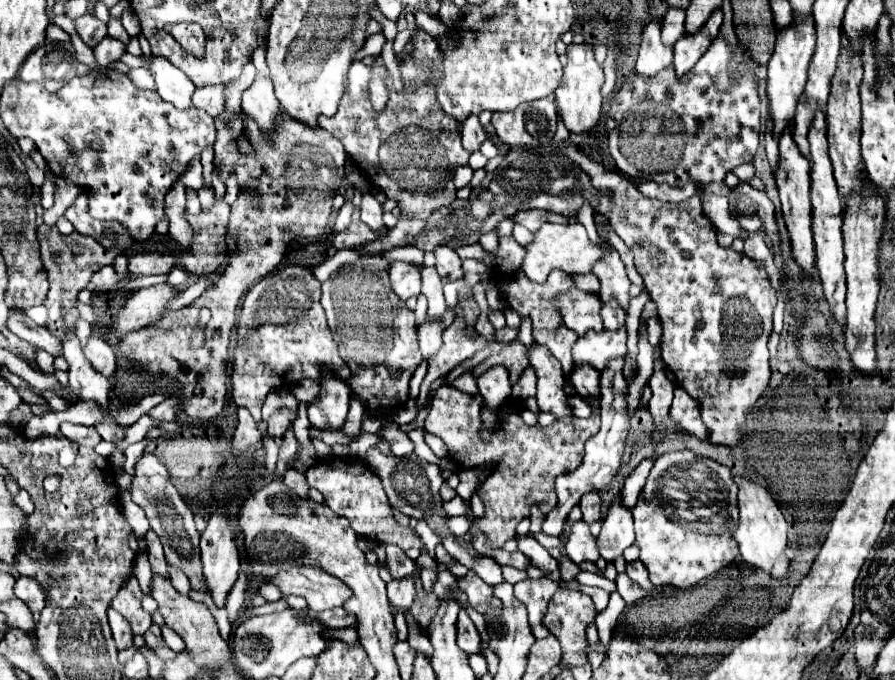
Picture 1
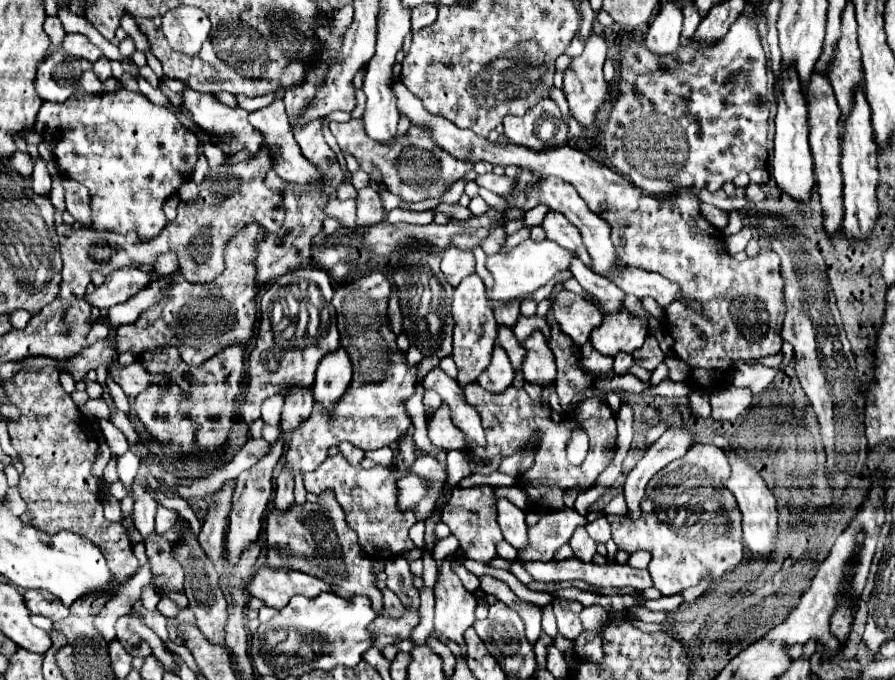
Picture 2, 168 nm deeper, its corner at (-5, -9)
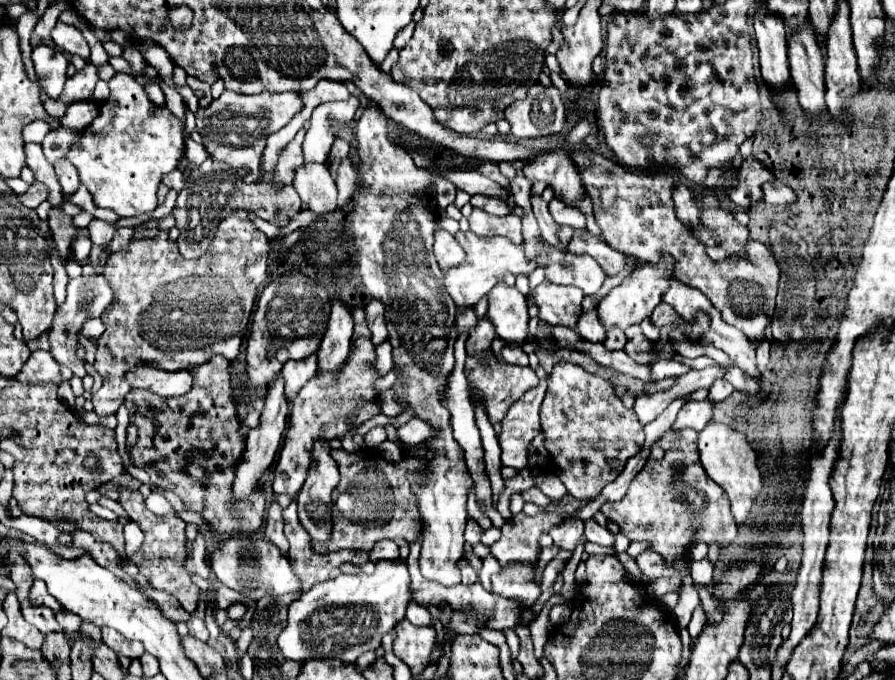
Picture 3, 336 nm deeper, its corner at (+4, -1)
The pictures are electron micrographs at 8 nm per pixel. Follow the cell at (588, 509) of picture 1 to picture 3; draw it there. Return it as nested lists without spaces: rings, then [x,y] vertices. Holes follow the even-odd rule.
[[[595,520],[585,522],[585,538],[589,542],[599,544],[599,546],[613,546],[615,544],[615,536],[605,526],[599,526]]]

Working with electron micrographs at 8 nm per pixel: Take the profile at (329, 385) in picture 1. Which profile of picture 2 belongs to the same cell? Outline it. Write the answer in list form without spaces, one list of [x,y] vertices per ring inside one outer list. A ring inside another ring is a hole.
[[[340,348],[334,354],[328,354],[322,358],[316,370],[316,380],[312,386],[314,392],[314,404],[322,406],[324,410],[332,410],[340,396],[348,390],[352,380],[352,364],[344,348]]]

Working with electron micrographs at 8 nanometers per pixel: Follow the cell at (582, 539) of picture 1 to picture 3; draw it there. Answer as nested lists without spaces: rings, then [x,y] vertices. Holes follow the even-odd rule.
[[[565,518],[561,524],[549,530],[555,546],[563,550],[575,550],[577,540],[583,536],[583,520],[579,518]]]

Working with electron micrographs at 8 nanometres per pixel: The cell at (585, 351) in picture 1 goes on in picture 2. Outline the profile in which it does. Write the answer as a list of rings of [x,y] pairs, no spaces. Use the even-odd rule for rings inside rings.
[[[624,308],[616,314],[606,314],[602,326],[592,332],[596,332],[590,336],[592,346],[600,354],[614,358],[620,350],[632,354],[636,348],[640,348],[648,334],[648,326],[644,318],[634,316]]]

